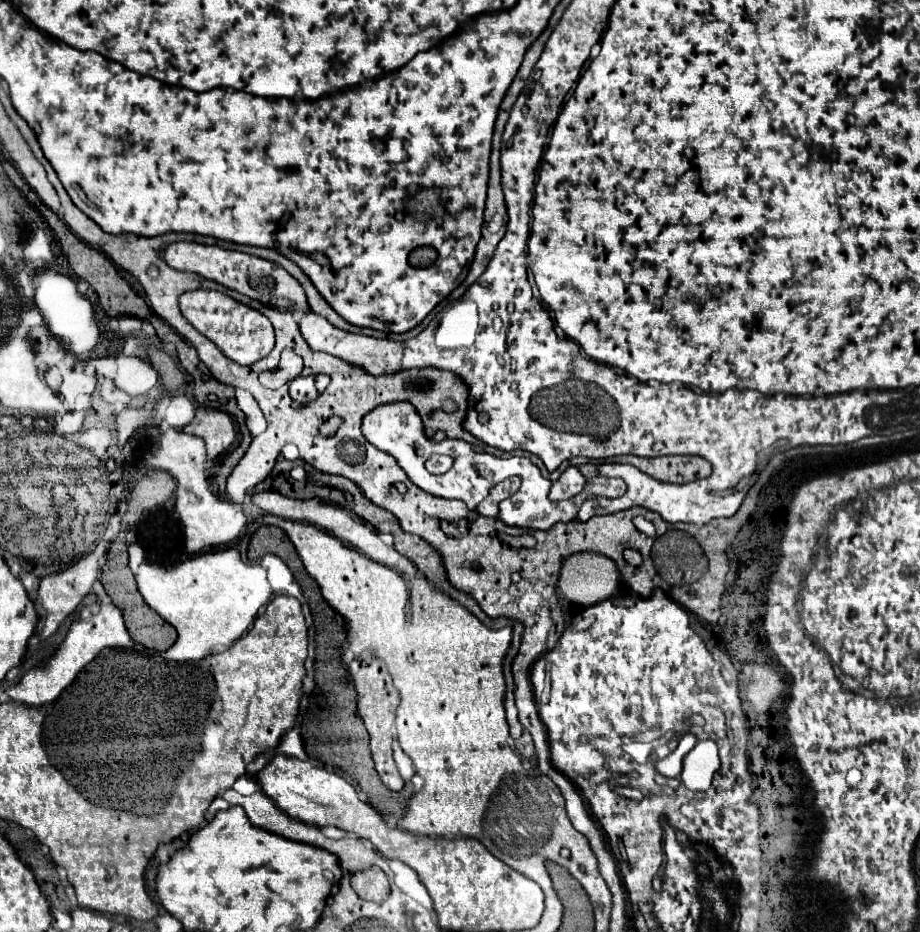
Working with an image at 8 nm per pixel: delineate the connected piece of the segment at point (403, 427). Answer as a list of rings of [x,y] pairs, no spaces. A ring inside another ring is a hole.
[[[408,400],[380,404],[374,410],[370,410],[362,418],[362,434],[378,450],[384,450],[386,454],[394,456],[396,462],[402,466],[402,470],[408,474],[408,478],[412,482],[416,482],[416,486],[420,486],[428,494],[434,494],[434,496],[440,496],[440,498],[462,500],[470,510],[474,510],[478,506],[478,502],[484,498],[484,484],[480,484],[476,488],[476,496],[472,496],[472,482],[460,482],[460,472],[446,472],[440,474],[440,476],[432,476],[426,470],[425,462],[430,457],[430,455],[427,455],[426,430],[424,430],[424,424],[420,420],[420,416],[416,416],[414,406]]]

